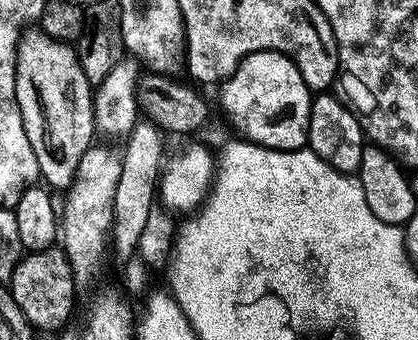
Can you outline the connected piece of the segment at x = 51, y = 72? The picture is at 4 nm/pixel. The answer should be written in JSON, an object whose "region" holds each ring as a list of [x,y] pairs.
{"region":[[[36,26],[29,27],[21,35],[16,51],[16,97],[22,110],[22,122],[26,126],[26,138],[30,138],[30,146],[34,146],[40,175],[49,189],[67,190],[78,170],[78,162],[82,162],[82,154],[86,154],[86,150],[93,147],[92,136],[96,132],[93,95],[94,85],[86,78],[77,49],[69,41],[55,40]]]}

